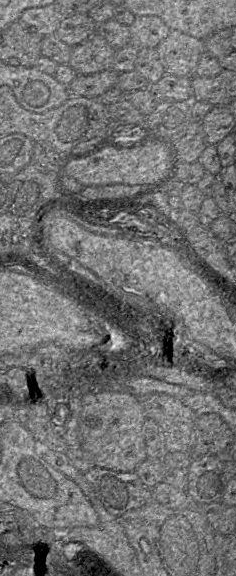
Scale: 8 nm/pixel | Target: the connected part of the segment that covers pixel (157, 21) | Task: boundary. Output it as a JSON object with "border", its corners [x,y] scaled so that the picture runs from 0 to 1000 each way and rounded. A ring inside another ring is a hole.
{"border":[[[572,28],[547,49],[547,76],[572,83],[661,83],[720,57],[720,49],[665,28]]]}

